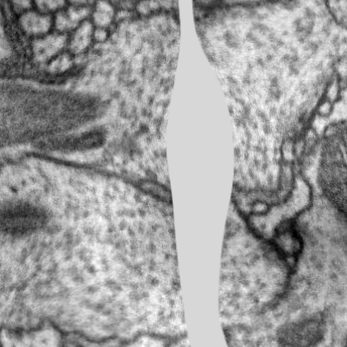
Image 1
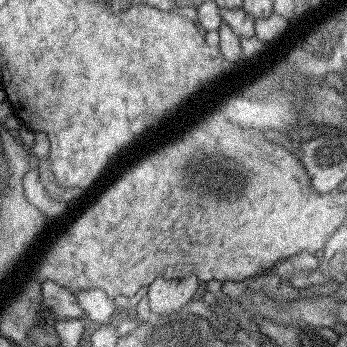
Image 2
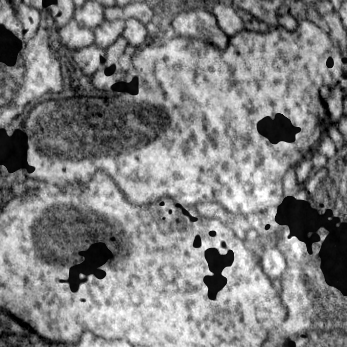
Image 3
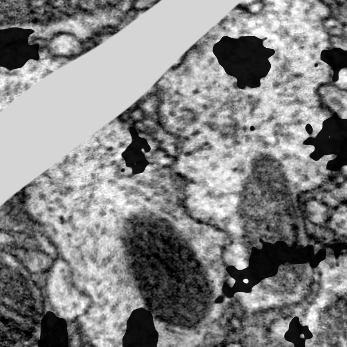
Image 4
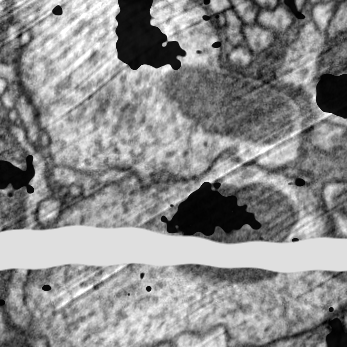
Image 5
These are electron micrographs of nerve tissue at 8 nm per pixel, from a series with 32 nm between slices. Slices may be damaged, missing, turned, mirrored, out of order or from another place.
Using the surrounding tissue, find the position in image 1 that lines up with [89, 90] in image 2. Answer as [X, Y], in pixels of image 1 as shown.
[247, 93]

